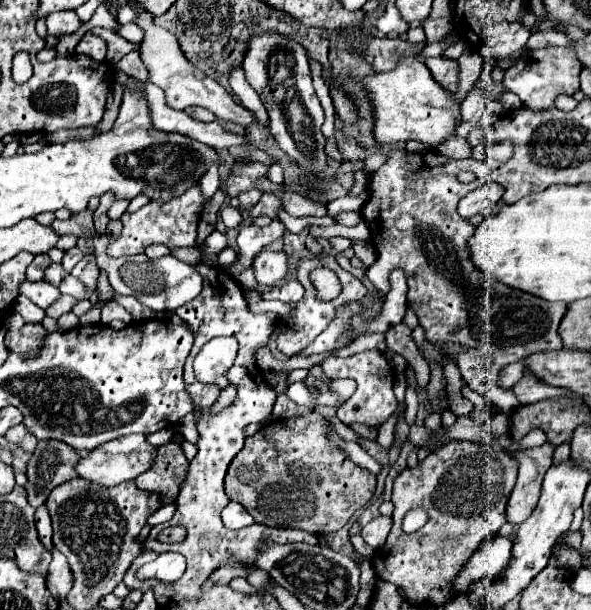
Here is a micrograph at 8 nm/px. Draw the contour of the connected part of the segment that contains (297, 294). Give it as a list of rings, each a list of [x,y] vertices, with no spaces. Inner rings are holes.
[[[292,279],[292,281],[286,281],[284,285],[274,287],[268,293],[262,293],[262,299],[278,299],[284,303],[290,303],[290,301],[294,303],[294,301],[300,301],[302,295],[304,295],[304,289],[300,287],[300,283],[296,279]]]

